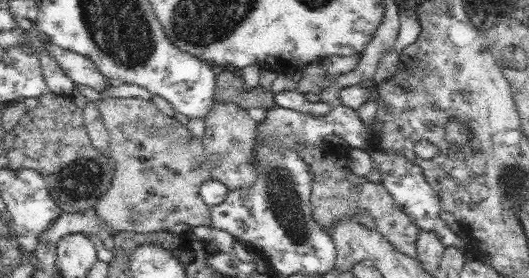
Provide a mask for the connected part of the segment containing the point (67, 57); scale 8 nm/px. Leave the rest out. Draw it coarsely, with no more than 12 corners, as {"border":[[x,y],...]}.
{"border":[[45,43],[47,52],[76,85],[99,93],[117,80],[107,80],[84,55]]}

